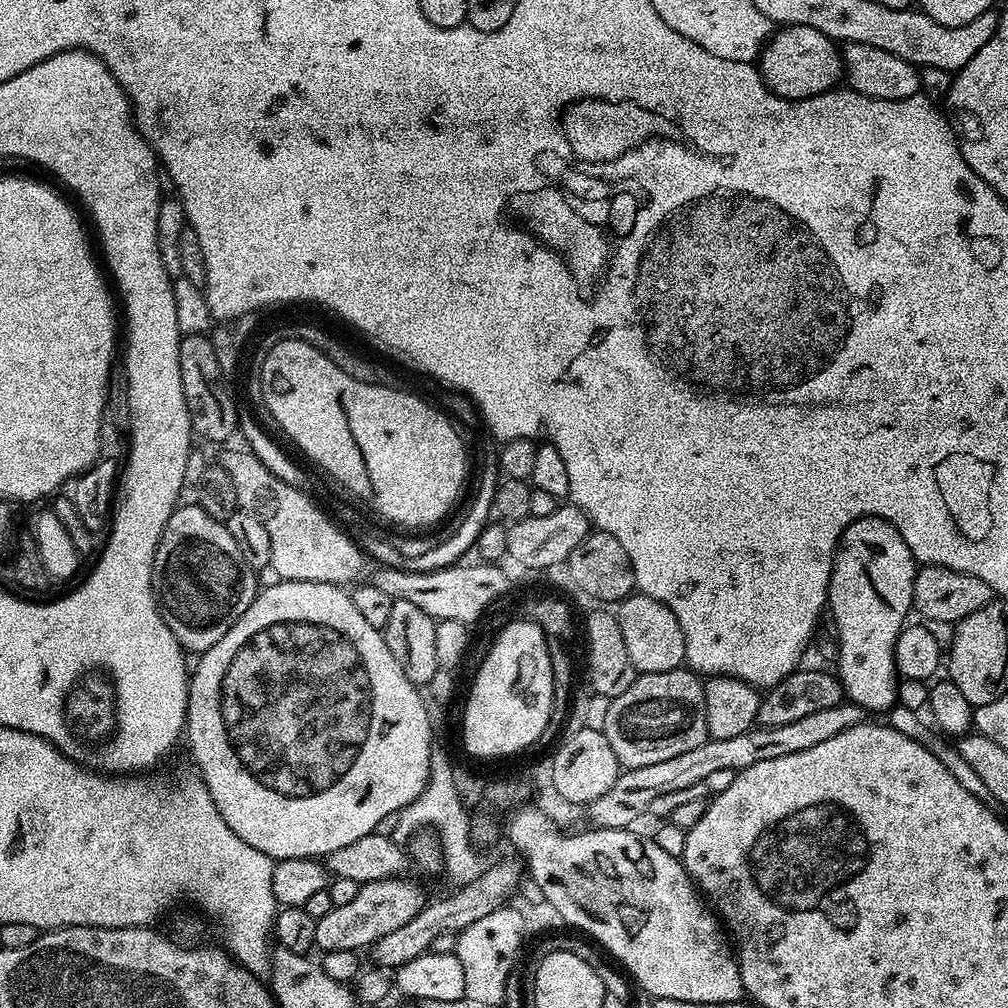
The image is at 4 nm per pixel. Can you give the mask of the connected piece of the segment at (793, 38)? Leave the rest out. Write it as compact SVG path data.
M784 26L773 31L758 57L758 67L764 85L776 96L787 100L805 100L833 91L844 76L843 58L837 41L826 38L826 34L810 26Z

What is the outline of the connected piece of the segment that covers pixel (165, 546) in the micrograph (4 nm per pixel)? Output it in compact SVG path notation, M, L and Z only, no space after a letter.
M184 502L172 511L162 530L162 538L158 538L158 550L154 554L154 562L152 563L152 588L156 592L156 602L160 605L162 618L181 648L189 653L203 654L206 650L210 650L210 646L214 646L214 642L218 642L218 638L222 638L222 634L226 634L226 630L230 630L230 626L234 626L234 622L238 622L238 618L242 618L242 614L246 614L246 610L252 604L252 599L255 598L258 591L258 576L248 565L246 558L242 558L242 554L238 550L238 542L234 542L234 537L231 536L227 523L210 518L210 514L206 514L206 510L202 510L199 503L187 504Z

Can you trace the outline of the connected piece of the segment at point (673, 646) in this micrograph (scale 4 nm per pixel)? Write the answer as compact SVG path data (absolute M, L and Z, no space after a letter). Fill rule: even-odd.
M633 594L619 601L615 614L618 626L622 626L622 638L626 641L630 662L634 662L637 673L665 672L685 663L686 642L682 626L678 626L678 618L674 618L674 610L670 610L670 606L658 602L658 598Z

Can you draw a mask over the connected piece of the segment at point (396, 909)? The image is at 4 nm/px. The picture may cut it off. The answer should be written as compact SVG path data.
M392 877L361 885L357 897L349 905L332 908L326 917L316 922L316 948L321 953L330 950L361 951L372 947L378 938L401 929L426 902L421 888L408 879Z

